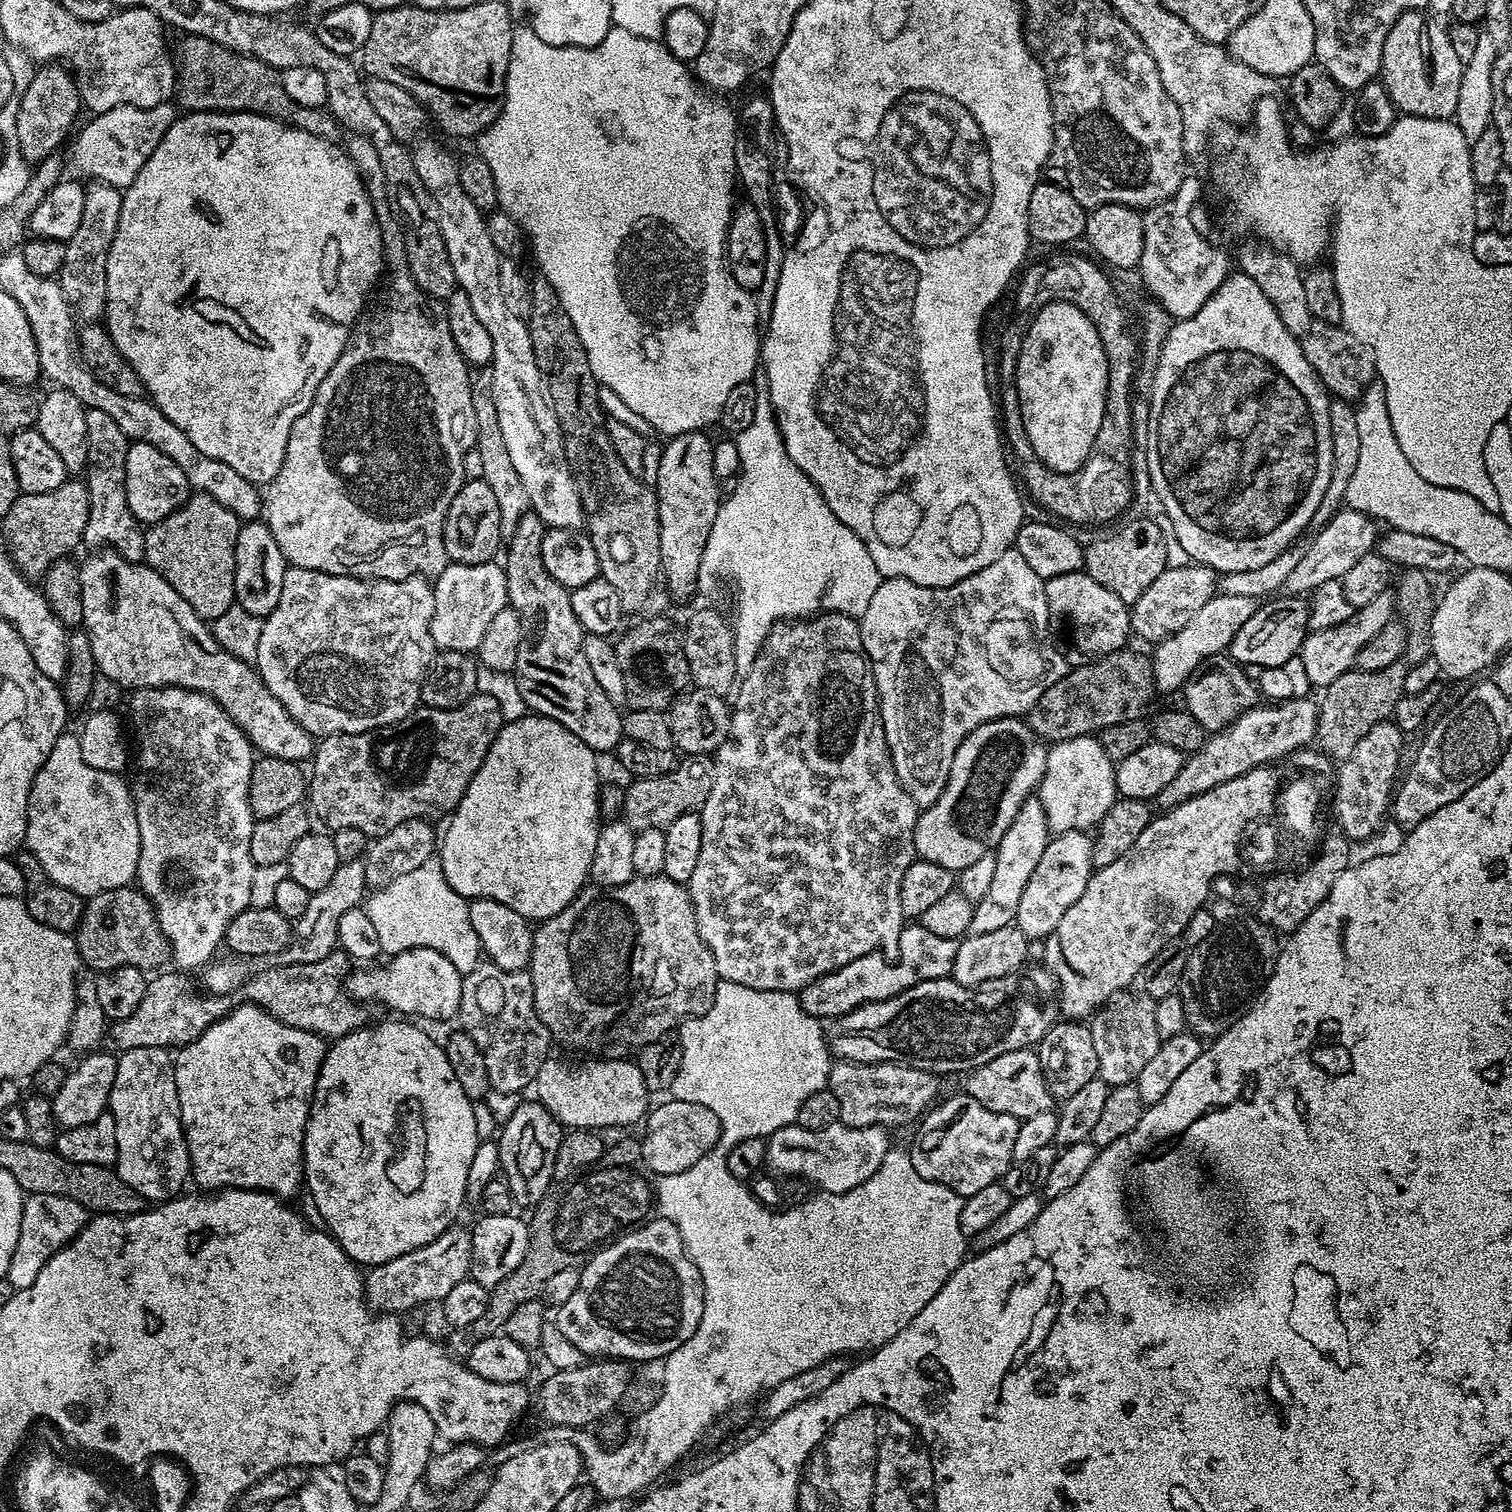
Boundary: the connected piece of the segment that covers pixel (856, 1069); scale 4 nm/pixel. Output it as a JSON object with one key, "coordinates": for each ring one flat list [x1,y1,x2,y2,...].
{"coordinates":[[840,1060,829,1067,827,1089,838,1100,841,1111,839,1123,846,1124,850,1128,865,1128,871,1124,887,1125,888,1112,894,1111,895,1108,904,1108,904,1116,908,1120,915,1121,923,1117,937,1099,936,1091,939,1090,940,1084,936,1080,939,1080,937,1073,924,1072,920,1068,912,1067,911,1064,854,1064,850,1060]]}

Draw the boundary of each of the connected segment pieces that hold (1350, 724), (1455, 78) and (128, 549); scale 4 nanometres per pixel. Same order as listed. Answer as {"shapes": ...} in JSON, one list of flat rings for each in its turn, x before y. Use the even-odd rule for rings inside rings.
{"shapes":[[[1406,568,1399,573,1394,584,1398,616,1408,632,1404,653,1390,662,1386,670,1353,670,1334,678,1334,682,1323,689,1324,701,1321,699,1318,704,1320,717,1316,727,1316,740,1333,761,1342,762,1354,754,1354,746,1358,746,1358,742,1362,742,1362,738,1366,738,1374,726,1385,723,1391,717,1392,711,1405,696,1406,674,1410,674,1418,662,1432,655,1432,615,1436,609,1437,597,1432,596,1432,584,1428,580,1431,580,1429,573,1419,572,1417,568]],[[1423,11,1403,12,1390,26,1382,50,1380,76,1394,102,1397,113,1435,120,1452,120,1458,106,1458,90,1462,87,1464,63,1450,46,1448,28,1436,20,1427,20]],[[93,408,86,411,86,442,88,443,88,467,86,469,86,483,90,498,90,514,86,518,86,530,83,543,89,544,92,550,111,550,118,553,123,560,140,562,144,560,144,533,136,515,130,510,130,502,126,502,126,454,130,443,128,436,118,430,114,418,102,414,102,410]]]}

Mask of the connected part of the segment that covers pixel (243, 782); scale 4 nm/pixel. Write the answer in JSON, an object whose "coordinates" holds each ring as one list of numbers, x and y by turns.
{"coordinates":[[138,688,131,693,128,708,132,711,132,728,136,731,136,772,130,776,132,801,136,804,138,834,140,835,140,857,136,867,138,887,156,909,156,917,168,939,170,960,177,969,203,969,217,955,216,947,224,944,224,935,230,922,242,910,250,907,250,882,254,882,256,865,250,858,250,834,254,817,250,810,250,770,254,749,240,727,224,713,224,707,204,692,192,692,189,688]]}

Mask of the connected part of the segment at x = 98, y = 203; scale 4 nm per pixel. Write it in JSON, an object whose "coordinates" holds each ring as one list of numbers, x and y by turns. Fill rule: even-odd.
{"coordinates":[[92,182,84,189,85,206,78,230,66,241,66,258,58,273,58,283,73,317,80,322,96,322,104,315,106,294,106,258,114,230,118,230,118,214,122,210,121,189]]}

